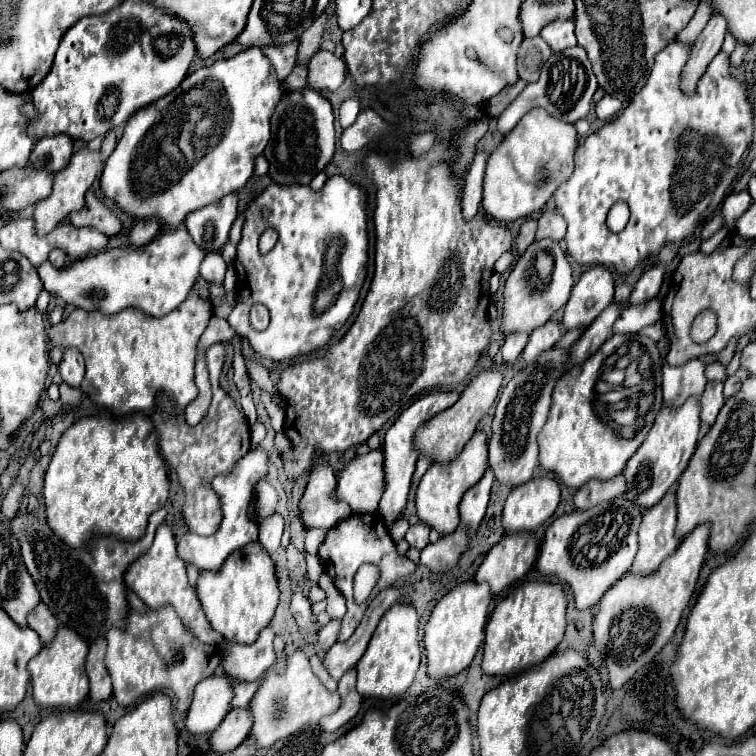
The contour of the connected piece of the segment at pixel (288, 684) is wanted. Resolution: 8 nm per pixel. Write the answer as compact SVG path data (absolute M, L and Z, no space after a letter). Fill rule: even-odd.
M297 650L287 658L287 668L281 676L277 676L275 672L269 672L265 676L265 680L263 680L259 692L255 694L255 698L251 700L249 708L253 712L251 736L255 736L259 746L267 748L267 746L275 744L277 740L291 736L305 724L315 724L323 716L335 712L339 708L339 694L329 692L325 688L325 684L319 678L315 678L315 674L307 668L307 656L299 654L299 650Z

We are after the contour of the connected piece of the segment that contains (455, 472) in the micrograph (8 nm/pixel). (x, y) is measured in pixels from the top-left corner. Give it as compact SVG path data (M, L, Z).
M477 430L455 460L451 460L447 464L433 462L429 466L429 470L423 474L423 478L417 486L417 494L415 494L419 520L429 524L431 528L435 528L439 534L451 534L459 526L457 506L459 506L463 494L469 488L473 488L473 484L477 484L479 478L483 478L487 466L489 466L487 464L487 436L483 430Z

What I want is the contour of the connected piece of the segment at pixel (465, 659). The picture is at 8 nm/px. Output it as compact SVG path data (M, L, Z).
M467 580L457 584L453 590L449 590L449 594L445 594L435 604L431 618L425 626L425 638L423 638L425 654L427 654L427 674L431 678L455 676L471 664L485 636L491 598L493 594L489 590L489 584Z

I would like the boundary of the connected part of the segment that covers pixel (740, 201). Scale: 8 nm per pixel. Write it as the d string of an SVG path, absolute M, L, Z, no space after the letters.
M747 190L731 193L726 197L723 202L723 226L733 232L735 230L735 224L739 220L739 216L751 206L751 196Z

